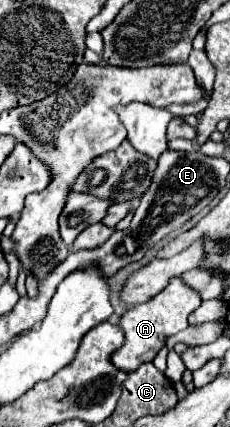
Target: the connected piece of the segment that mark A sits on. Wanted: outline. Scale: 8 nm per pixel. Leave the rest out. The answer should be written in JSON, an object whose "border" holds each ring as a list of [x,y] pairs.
{"border":[[[171,280],[171,284],[163,292],[159,292],[155,298],[129,308],[119,320],[119,326],[125,332],[125,344],[115,352],[113,364],[117,368],[133,372],[141,364],[151,362],[157,356],[157,352],[165,346],[165,340],[169,336],[187,328],[187,318],[189,314],[195,312],[195,308],[199,308],[199,304],[201,304],[199,292],[195,292],[183,280]]]}

